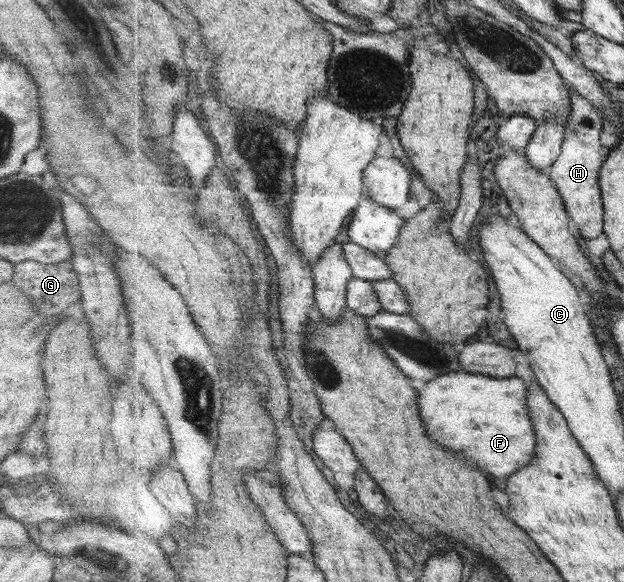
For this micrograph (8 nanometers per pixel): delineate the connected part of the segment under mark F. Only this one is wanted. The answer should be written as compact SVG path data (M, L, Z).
M459 371L443 374L426 383L418 398L420 415L425 422L428 435L451 452L465 452L466 461L475 464L487 477L507 478L513 472L528 465L535 456L537 444L536 432L533 430L532 416L527 408L527 382L521 378L500 378L483 374Z

